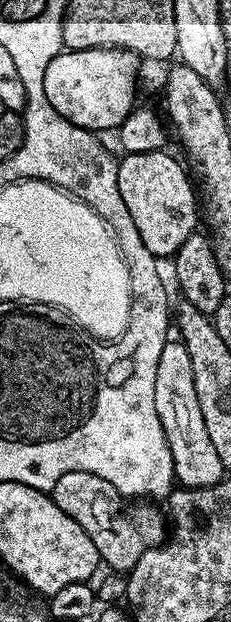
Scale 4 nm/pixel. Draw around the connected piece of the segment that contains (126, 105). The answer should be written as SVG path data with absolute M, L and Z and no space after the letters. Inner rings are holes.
M124 48L62 50L51 62L44 88L58 114L90 132L103 134L106 128L118 129L136 107L135 83L139 80L139 64L140 57Z

